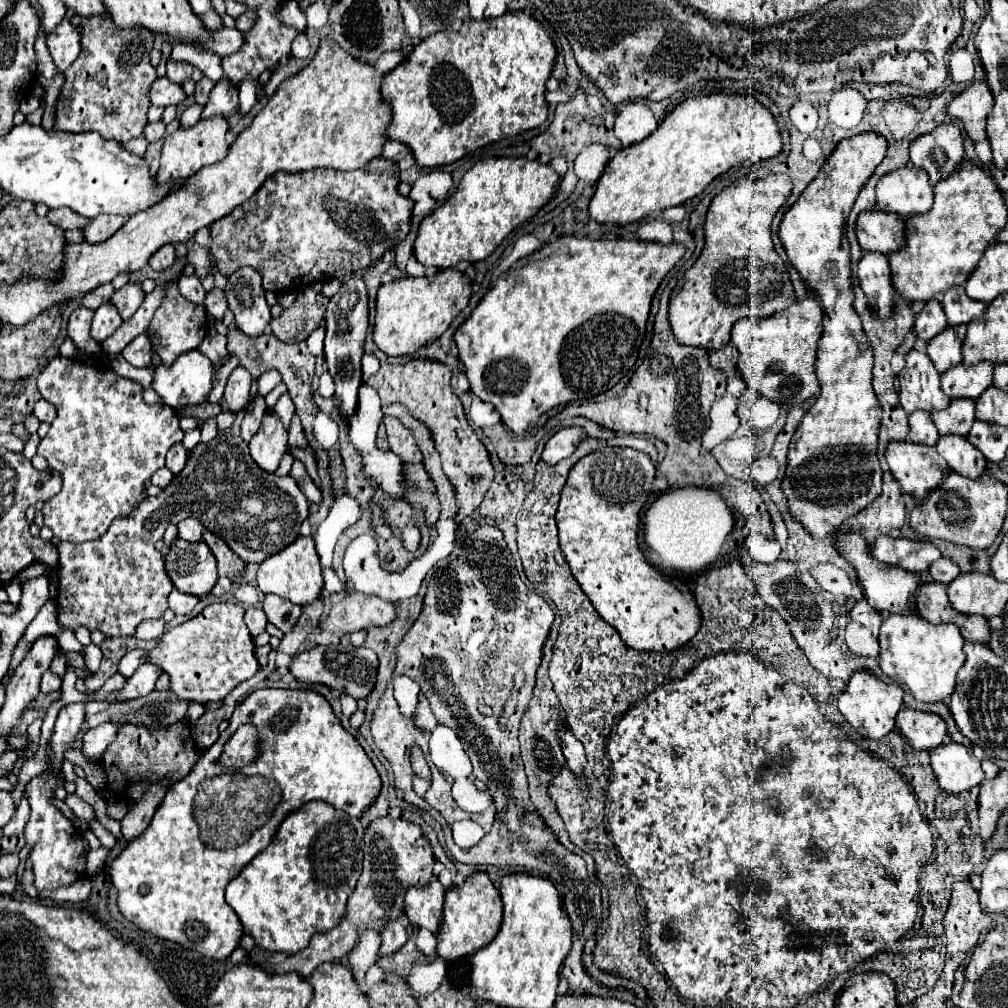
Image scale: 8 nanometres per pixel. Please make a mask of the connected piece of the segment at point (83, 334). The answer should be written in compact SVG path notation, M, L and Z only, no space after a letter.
M79 306L77 310L73 310L73 314L69 316L67 334L75 342L75 346L85 354L101 354L101 348L95 346L95 342L91 342L91 336L89 336L91 318L93 318L93 310L87 310L85 306Z

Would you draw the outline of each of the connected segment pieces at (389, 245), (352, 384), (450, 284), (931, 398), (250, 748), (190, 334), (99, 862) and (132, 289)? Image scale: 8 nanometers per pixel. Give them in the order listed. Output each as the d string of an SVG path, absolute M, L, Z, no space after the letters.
M375 158L371 160L365 168L359 168L359 170L329 170L329 168L315 168L315 170L307 170L307 172L275 172L273 176L269 176L263 186L241 206L237 206L229 216L225 216L223 220L217 220L213 226L211 226L211 238L213 238L213 244L211 244L211 252L217 260L217 270L223 274L223 276L231 276L233 272L237 272L239 268L243 266L251 266L255 268L261 278L263 278L263 290L269 290L273 294L281 294L285 290L295 290L295 288L301 288L301 284L311 284L311 282L317 282L321 278L343 278L343 276L349 276L349 274L355 274L357 270L365 270L369 268L373 262L377 262L387 250L393 250L399 242L405 240L409 228L411 228L411 212L413 212L413 200L409 198L403 198L399 196L397 192L397 186L399 186L399 168L395 162L391 160L385 160L385 158Z
M363 278L345 280L339 292L329 300L325 312L325 362L329 366L329 374L335 380L335 396L341 402L341 416L351 418L357 402L357 390L361 386L361 356L363 356L363 342L369 326L369 292Z
M443 270L433 276L399 278L383 284L377 294L377 316L373 342L387 356L405 356L417 352L431 340L437 340L455 316L469 304L471 282L459 270Z
M911 350L907 354L907 364L899 374L899 382L899 400L907 414L913 414L915 410L943 410L951 402L939 386L939 372L923 352Z
M252 724L242 725L234 733L233 738L225 744L225 752L221 756L221 764L243 768L245 764L257 758L257 729Z
M167 282L165 284L165 296L159 304L159 308L155 310L155 316L147 328L149 334L155 334L157 336L157 348L155 352L159 354L161 362L165 366L169 366L171 362L175 362L175 358L179 354L185 354L193 348L197 348L205 334L207 334L207 322L205 322L205 308L203 306L197 306L197 304L191 304L187 302L187 298L181 296L181 292L177 290L177 284L175 282Z
M103 846L97 848L97 850L91 850L91 852L89 852L89 860L87 860L89 876L95 876L95 872L97 872L99 868L103 868L107 854L109 854L109 848L103 848Z
M129 282L129 284L123 286L121 290L115 290L109 302L117 308L119 316L121 316L123 320L127 320L127 318L131 318L131 316L137 312L137 308L141 306L143 298L145 298L145 292L141 290L141 284L139 284L139 282L137 282L137 284L131 284L131 282Z

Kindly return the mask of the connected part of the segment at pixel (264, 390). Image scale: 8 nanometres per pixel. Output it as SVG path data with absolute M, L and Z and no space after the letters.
M267 370L267 374L263 374L263 376L257 380L257 384L259 384L259 394L261 394L261 396L269 394L279 382L281 382L279 372L277 372L277 370Z

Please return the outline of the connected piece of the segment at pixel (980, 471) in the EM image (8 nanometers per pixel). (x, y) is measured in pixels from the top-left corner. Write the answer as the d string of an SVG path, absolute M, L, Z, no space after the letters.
M953 434L947 436L947 438L941 436L939 442L937 442L937 452L947 460L949 468L953 472L957 472L965 478L977 480L979 476L985 474L987 460L965 438L959 438L959 436L953 436Z

